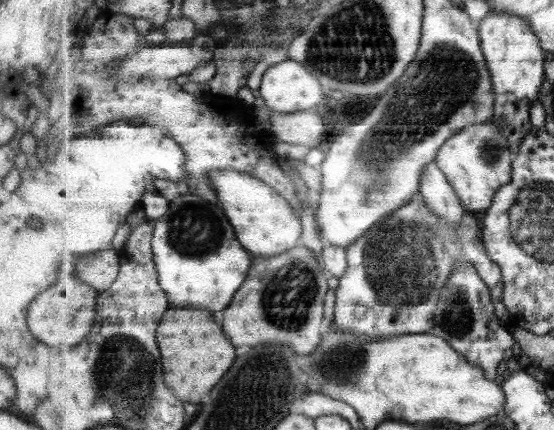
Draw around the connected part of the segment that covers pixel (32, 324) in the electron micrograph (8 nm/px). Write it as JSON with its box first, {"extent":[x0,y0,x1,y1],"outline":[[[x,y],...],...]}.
{"extent":[27,279,97,351],"outline":[[[57,279],[39,293],[27,307],[27,327],[31,335],[53,351],[83,343],[91,333],[97,317],[97,291],[79,279]]]}

